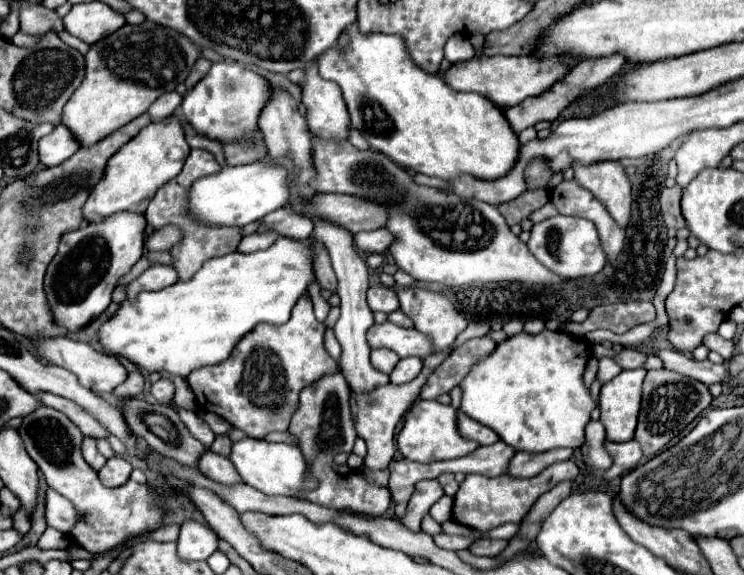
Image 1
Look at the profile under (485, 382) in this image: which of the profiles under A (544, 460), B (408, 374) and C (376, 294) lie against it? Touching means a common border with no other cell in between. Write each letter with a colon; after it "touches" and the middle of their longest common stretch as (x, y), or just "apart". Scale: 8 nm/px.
A: touches (547, 449)
B: apart
C: apart

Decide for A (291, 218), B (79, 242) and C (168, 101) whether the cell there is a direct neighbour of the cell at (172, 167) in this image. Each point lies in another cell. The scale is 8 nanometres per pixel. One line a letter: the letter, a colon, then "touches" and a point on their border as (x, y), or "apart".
A: apart
B: touches (114, 214)
C: touches (165, 117)

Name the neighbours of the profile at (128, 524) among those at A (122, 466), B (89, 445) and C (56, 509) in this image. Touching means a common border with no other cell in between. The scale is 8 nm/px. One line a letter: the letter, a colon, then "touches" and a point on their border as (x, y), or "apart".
A: touches (107, 485)
B: touches (84, 458)
C: touches (70, 501)

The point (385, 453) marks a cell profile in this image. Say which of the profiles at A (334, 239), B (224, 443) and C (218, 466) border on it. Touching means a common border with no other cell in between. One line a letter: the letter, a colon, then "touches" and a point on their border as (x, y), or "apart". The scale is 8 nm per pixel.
A: touches (370, 389)
B: apart
C: apart

